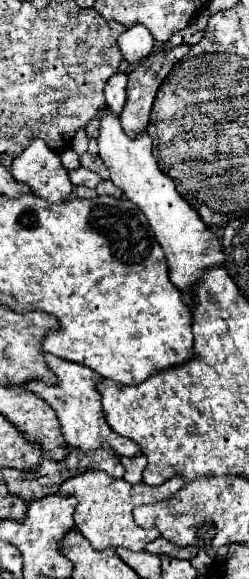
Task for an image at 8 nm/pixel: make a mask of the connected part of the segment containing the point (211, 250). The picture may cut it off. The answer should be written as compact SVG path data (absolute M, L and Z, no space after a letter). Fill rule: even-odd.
M109 107L99 109L99 157L111 171L111 181L145 213L155 239L165 251L169 277L177 289L189 295L191 285L201 279L203 269L209 265L223 265L223 249L219 239L207 229L207 225L201 221L199 213L177 193L175 183L171 177L167 177L153 153L151 153L151 137L143 131L135 137L129 137L115 113L111 113Z

